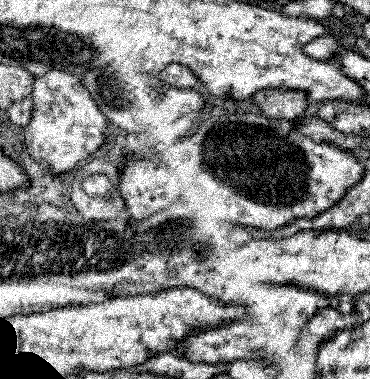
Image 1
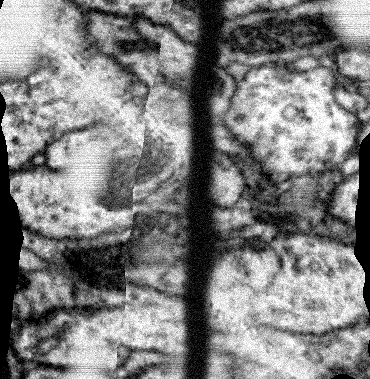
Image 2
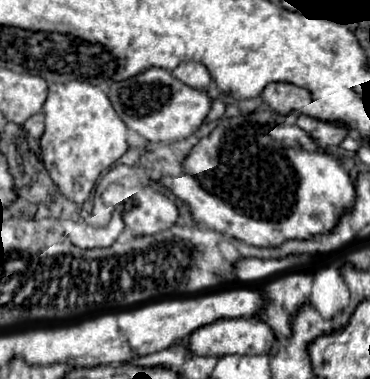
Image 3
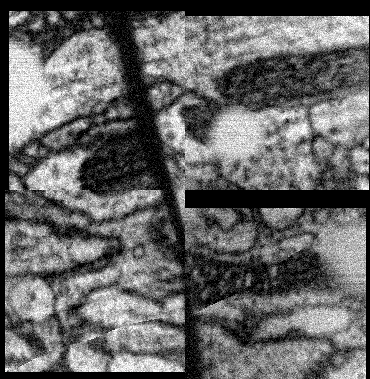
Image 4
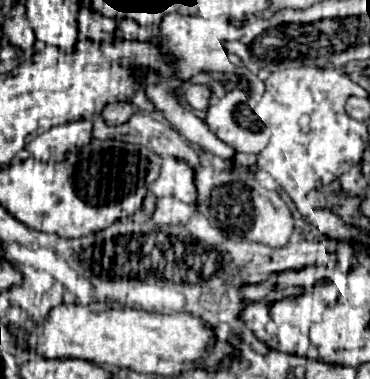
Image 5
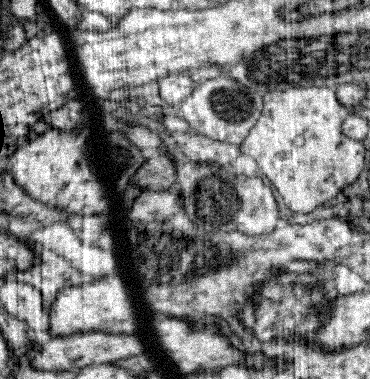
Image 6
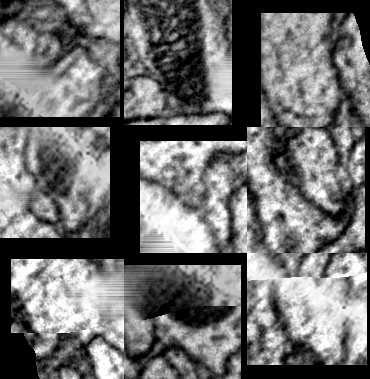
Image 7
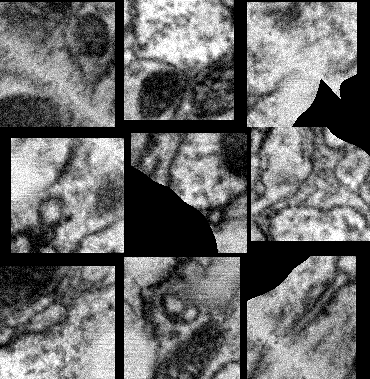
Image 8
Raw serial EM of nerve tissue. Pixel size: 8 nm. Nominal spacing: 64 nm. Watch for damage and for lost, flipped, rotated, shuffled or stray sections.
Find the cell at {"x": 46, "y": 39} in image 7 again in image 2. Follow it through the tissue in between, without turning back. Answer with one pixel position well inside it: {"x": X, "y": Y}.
{"x": 352, "y": 102}

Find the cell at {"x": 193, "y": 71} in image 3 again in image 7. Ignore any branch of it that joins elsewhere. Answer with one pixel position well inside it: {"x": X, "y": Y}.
{"x": 42, "y": 204}

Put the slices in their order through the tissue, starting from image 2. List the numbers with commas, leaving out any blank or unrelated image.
2, 5, 6, 8, 4, 3, 1, 7

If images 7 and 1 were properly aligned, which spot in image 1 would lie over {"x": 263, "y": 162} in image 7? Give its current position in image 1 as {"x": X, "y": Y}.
{"x": 186, "y": 289}

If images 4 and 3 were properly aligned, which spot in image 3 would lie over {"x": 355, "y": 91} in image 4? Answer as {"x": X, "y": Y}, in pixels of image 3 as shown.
{"x": 3, "y": 67}

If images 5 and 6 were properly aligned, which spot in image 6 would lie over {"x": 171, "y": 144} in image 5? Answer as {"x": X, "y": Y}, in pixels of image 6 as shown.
{"x": 145, "y": 137}

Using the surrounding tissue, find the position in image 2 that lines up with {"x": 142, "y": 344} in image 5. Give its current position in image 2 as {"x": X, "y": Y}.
{"x": 174, "y": 326}

